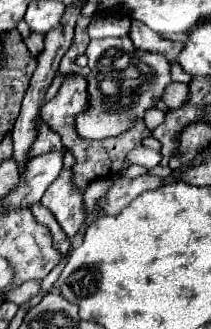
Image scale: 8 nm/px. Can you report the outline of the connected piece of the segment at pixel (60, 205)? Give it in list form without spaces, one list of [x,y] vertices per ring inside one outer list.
[[[62,169],[58,179],[46,189],[42,197],[42,205],[54,213],[56,221],[68,237],[74,237],[78,229],[86,223],[86,207],[82,201],[82,193],[84,189],[76,187],[72,181],[72,171]]]

